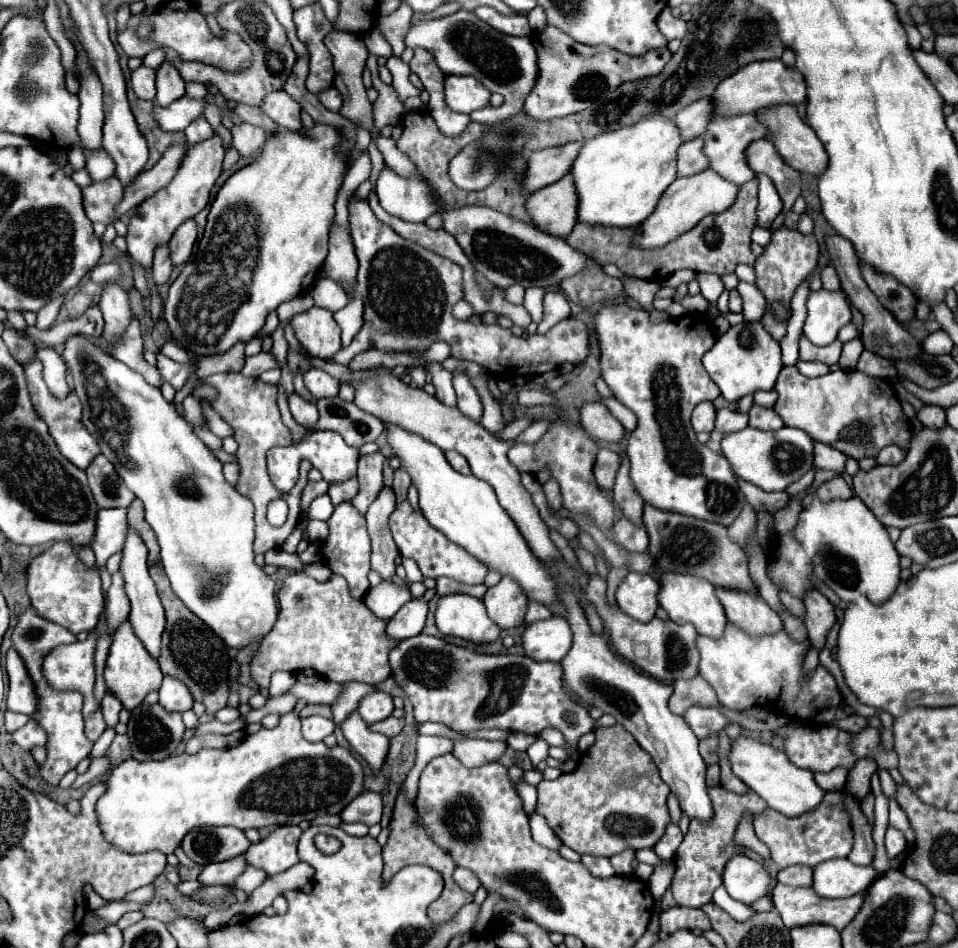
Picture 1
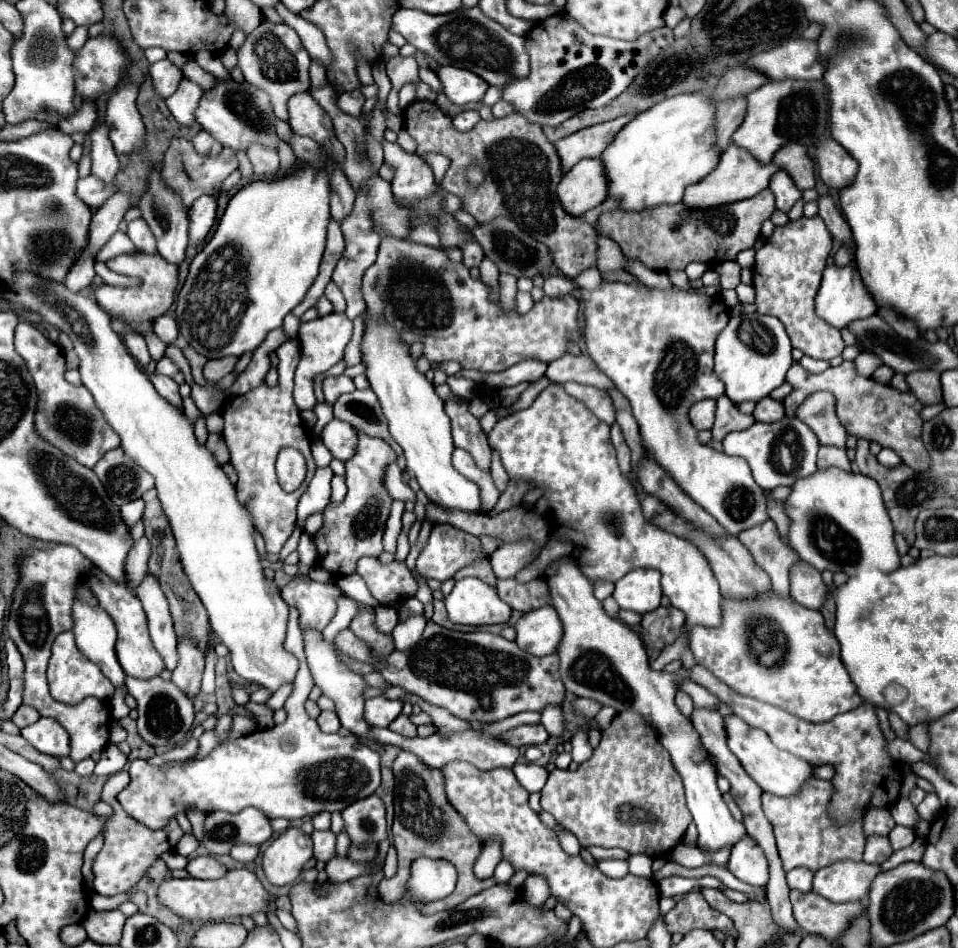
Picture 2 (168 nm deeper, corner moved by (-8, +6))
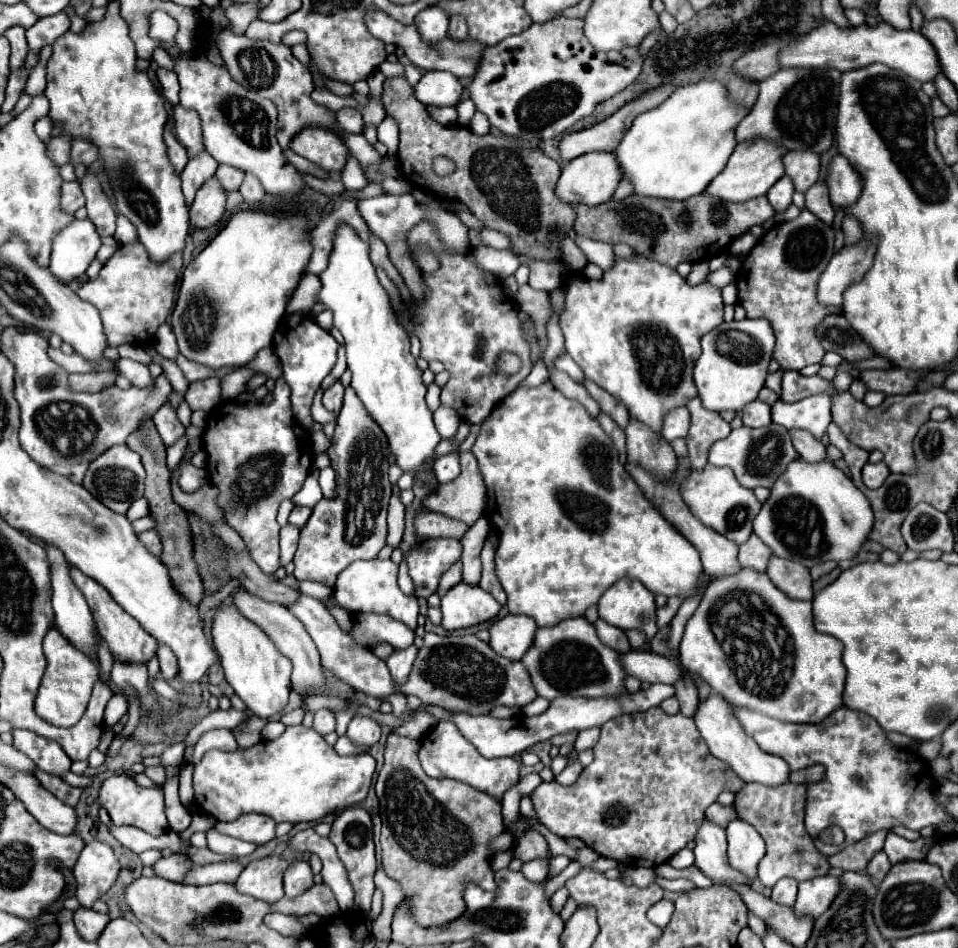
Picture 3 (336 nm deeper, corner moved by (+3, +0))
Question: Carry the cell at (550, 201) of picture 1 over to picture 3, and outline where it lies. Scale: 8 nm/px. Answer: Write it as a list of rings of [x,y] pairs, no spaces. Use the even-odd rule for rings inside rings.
[[[586,153],[578,159],[568,161],[568,165],[562,167],[562,175],[556,183],[556,195],[560,201],[570,205],[584,203],[596,207],[600,203],[606,203],[612,197],[618,183],[620,183],[620,169],[614,153]]]

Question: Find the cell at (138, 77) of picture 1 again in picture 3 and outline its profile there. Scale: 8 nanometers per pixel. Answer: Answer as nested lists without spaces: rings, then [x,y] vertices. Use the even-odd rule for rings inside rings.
[[[158,69],[158,71],[156,71],[156,77],[158,77],[158,83],[160,83],[162,95],[164,95],[172,105],[176,105],[176,103],[178,103],[178,91],[180,91],[176,73],[174,73],[174,71],[168,71],[168,69]]]

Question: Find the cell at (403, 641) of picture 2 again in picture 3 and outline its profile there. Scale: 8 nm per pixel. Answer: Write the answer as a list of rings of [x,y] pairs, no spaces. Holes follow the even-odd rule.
[[[410,645],[406,649],[394,649],[392,655],[386,659],[386,665],[388,665],[394,681],[402,683],[408,677],[412,663],[414,663],[414,657],[416,657],[416,651],[418,649],[414,645]]]

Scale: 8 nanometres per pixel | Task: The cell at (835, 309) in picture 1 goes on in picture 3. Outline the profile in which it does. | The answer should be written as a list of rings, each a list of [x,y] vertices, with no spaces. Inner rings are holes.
[[[858,241],[852,247],[838,251],[818,281],[818,303],[842,309],[844,291],[850,283],[862,279],[870,269],[876,247],[870,241]]]

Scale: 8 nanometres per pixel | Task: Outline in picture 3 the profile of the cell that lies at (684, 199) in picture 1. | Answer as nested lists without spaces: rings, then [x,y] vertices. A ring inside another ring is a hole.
[[[748,141],[748,143],[736,145],[724,171],[720,171],[712,179],[712,183],[706,187],[704,195],[718,197],[718,199],[724,199],[730,203],[738,203],[738,201],[742,203],[742,201],[750,201],[754,197],[766,195],[766,191],[784,175],[782,153],[786,153],[786,149],[778,149],[778,145],[770,145],[768,141]]]

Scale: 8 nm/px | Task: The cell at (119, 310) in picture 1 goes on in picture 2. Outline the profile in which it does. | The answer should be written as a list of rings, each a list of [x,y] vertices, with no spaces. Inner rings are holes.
[[[129,333],[129,335],[123,337],[123,341],[125,341],[129,353],[135,357],[135,361],[137,361],[141,367],[149,365],[151,357],[149,357],[149,351],[147,351],[147,345],[145,345],[145,339],[143,339],[141,333]]]

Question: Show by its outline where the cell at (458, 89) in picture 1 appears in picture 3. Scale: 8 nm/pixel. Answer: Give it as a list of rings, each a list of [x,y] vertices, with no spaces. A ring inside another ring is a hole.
[[[424,73],[420,83],[414,87],[414,97],[424,105],[454,107],[462,97],[462,85],[452,73]]]

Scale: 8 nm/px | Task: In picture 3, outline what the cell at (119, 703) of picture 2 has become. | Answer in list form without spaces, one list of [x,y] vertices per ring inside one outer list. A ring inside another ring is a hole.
[[[100,639],[100,649],[98,649],[98,661],[100,661],[100,679],[108,681],[110,677],[110,669],[112,669],[112,657],[108,651],[108,645]]]

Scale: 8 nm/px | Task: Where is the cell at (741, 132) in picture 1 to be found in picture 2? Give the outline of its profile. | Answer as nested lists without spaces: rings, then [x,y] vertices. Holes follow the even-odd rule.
[[[785,79],[781,83],[765,83],[757,91],[747,95],[749,107],[747,117],[741,127],[733,133],[733,143],[747,149],[757,161],[769,163],[777,149],[787,141],[815,143],[829,133],[829,91],[823,81],[793,81]]]

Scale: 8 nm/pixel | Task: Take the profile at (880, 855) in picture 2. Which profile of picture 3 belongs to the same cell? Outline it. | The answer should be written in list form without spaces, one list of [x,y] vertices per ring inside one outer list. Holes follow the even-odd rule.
[[[878,851],[872,859],[870,859],[870,863],[868,863],[868,867],[866,867],[866,873],[872,877],[872,881],[878,885],[880,881],[882,881],[882,877],[888,873],[888,869],[890,869],[890,861],[888,861],[888,857],[886,857],[886,853],[884,851]]]

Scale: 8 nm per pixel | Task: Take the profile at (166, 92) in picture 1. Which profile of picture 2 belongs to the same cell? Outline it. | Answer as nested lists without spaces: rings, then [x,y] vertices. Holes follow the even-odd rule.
[[[183,79],[177,93],[167,99],[167,107],[181,125],[191,127],[195,123],[195,109],[201,95],[203,95],[203,89],[197,83]]]

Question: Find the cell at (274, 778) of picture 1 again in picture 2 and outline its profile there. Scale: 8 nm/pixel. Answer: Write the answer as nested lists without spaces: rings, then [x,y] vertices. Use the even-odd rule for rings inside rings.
[[[289,606],[289,617],[285,638],[285,649],[293,653],[299,659],[299,673],[293,683],[293,693],[289,695],[289,715],[283,725],[275,725],[271,729],[257,729],[245,737],[229,739],[225,743],[219,743],[205,759],[195,759],[185,765],[173,765],[167,771],[161,773],[159,767],[149,765],[145,759],[131,761],[131,783],[127,789],[119,793],[119,803],[123,809],[149,829],[163,829],[171,817],[175,817],[179,811],[185,811],[187,805],[205,813],[211,811],[227,811],[227,813],[239,813],[245,807],[257,807],[261,809],[269,819],[285,817],[285,819],[303,819],[313,817],[321,811],[343,811],[349,807],[349,803],[355,803],[357,799],[369,797],[375,793],[375,789],[381,783],[379,775],[379,753],[369,749],[359,737],[347,735],[341,737],[339,733],[327,735],[319,729],[317,721],[311,719],[305,713],[305,701],[309,691],[313,689],[313,681],[309,675],[309,668],[304,654],[302,630],[299,626],[298,611]]]

